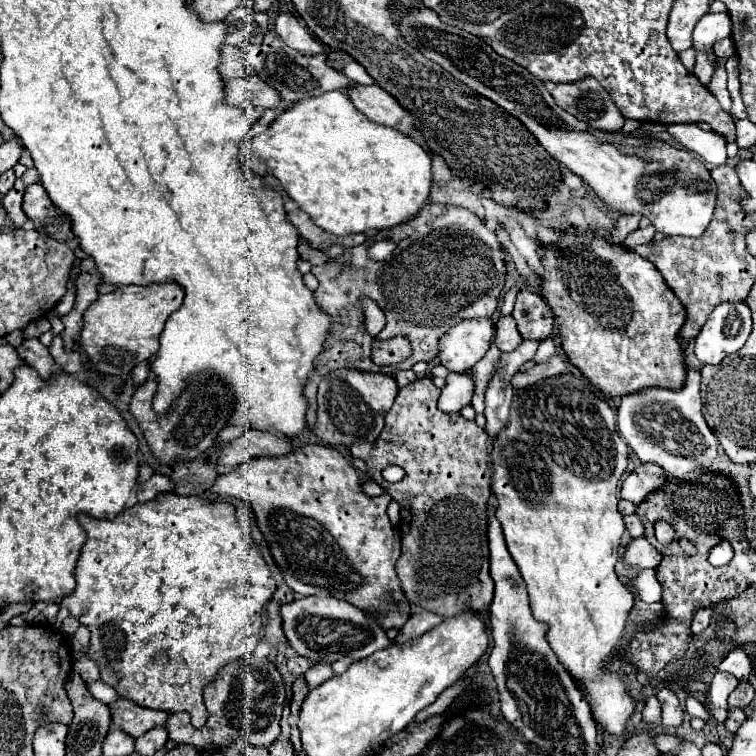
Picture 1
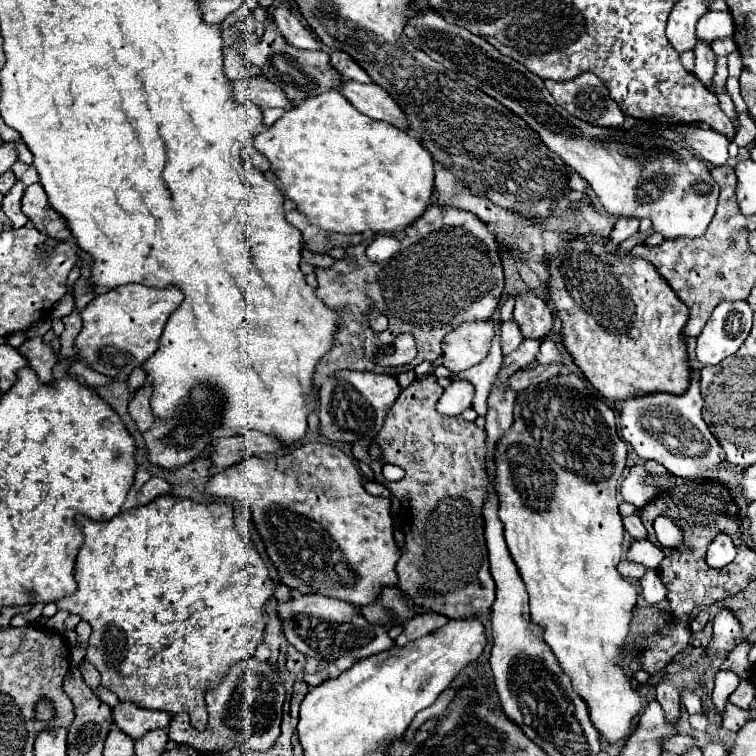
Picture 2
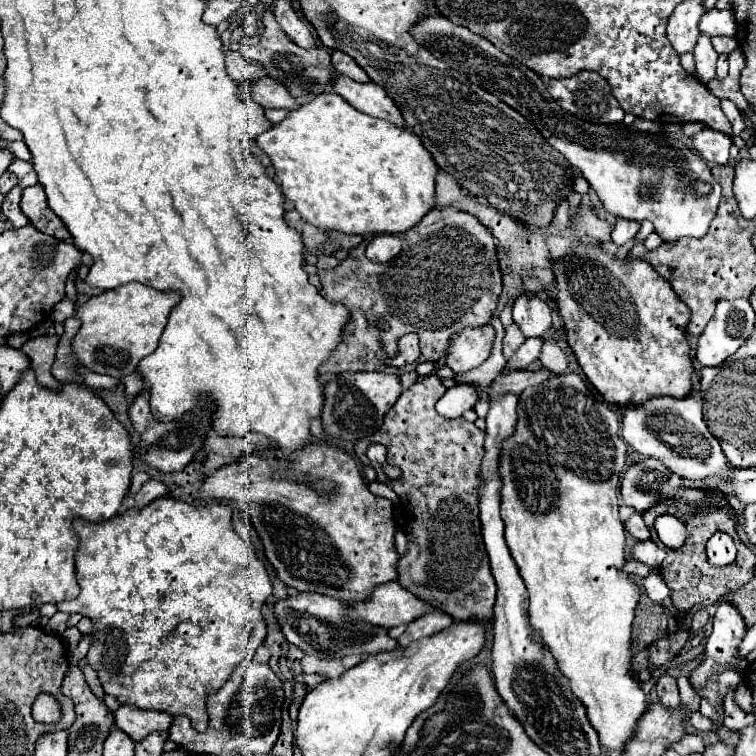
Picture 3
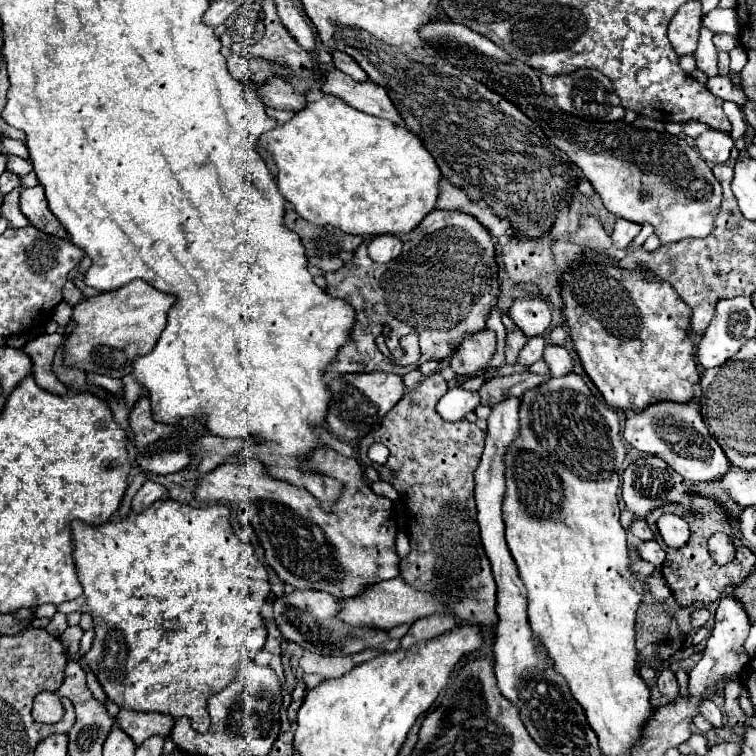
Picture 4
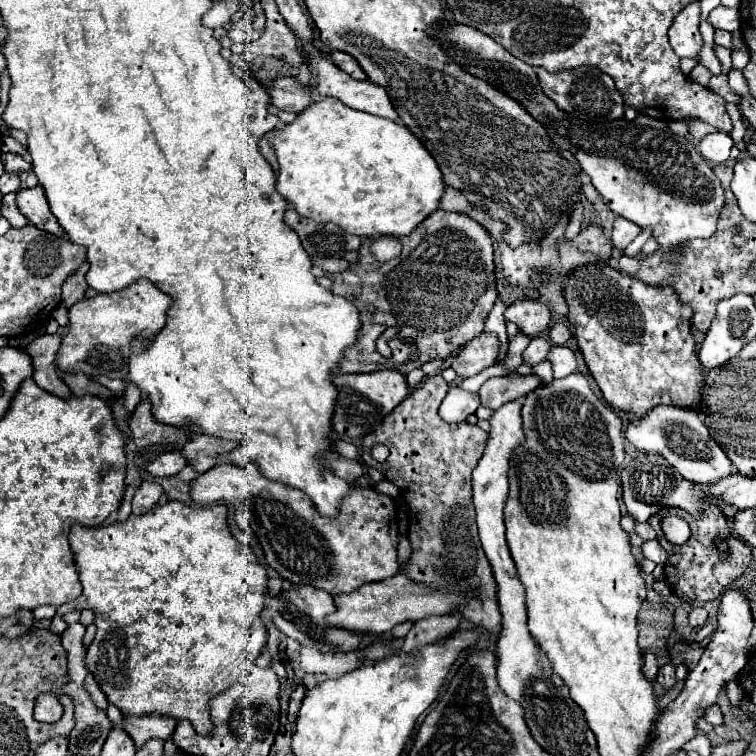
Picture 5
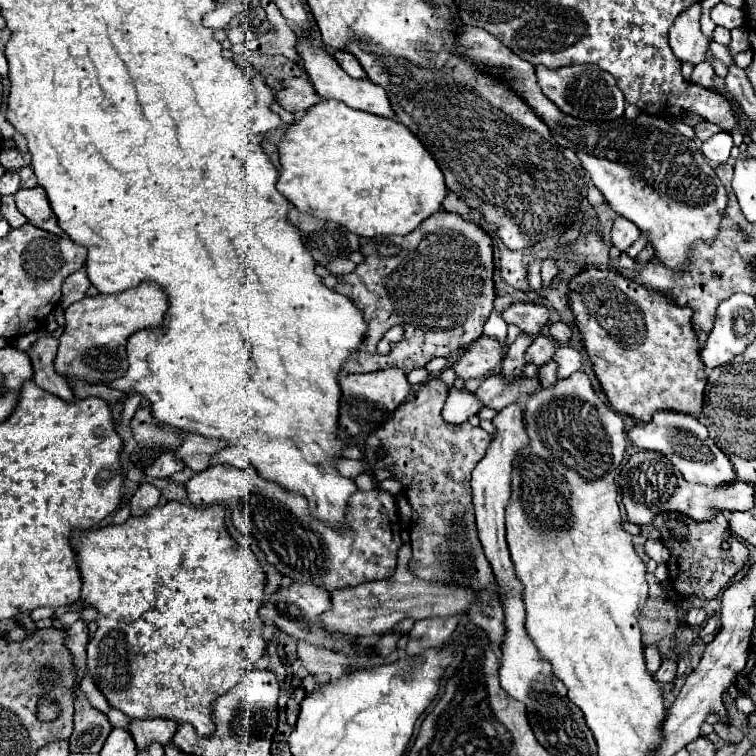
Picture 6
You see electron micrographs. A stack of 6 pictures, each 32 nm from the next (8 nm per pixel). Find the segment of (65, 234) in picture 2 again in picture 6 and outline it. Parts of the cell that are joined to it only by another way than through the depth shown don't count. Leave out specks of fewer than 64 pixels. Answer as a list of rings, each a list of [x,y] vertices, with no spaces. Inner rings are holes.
[[[42,186],[30,188],[30,190],[18,190],[16,192],[16,206],[18,210],[28,218],[28,222],[32,222],[34,226],[52,232],[56,236],[66,236],[64,230],[58,226],[56,216],[48,204],[46,192]]]

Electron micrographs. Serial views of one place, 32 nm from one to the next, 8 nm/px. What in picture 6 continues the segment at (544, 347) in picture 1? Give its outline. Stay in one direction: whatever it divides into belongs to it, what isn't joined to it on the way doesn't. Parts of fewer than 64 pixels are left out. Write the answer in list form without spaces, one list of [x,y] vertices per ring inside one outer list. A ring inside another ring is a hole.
[[[558,346],[558,350],[554,352],[552,360],[556,362],[556,368],[558,368],[558,376],[560,378],[566,378],[568,374],[574,374],[574,372],[582,368],[582,360],[584,356],[570,348],[570,346]]]

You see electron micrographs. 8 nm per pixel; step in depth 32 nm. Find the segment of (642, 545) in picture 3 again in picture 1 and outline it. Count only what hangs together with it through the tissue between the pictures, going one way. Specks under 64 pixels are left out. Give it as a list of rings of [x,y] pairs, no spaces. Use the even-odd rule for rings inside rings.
[[[632,538],[626,544],[624,564],[628,568],[656,568],[660,564],[660,552],[646,538]]]

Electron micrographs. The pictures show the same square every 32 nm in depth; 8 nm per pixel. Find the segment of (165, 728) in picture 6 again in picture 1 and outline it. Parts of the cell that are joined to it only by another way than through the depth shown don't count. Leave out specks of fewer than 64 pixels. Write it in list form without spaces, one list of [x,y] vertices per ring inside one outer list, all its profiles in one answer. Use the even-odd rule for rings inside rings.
[[[120,698],[108,706],[112,714],[112,724],[130,734],[132,738],[140,738],[154,726],[164,726],[168,714],[162,710],[150,710],[134,704],[128,698]]]

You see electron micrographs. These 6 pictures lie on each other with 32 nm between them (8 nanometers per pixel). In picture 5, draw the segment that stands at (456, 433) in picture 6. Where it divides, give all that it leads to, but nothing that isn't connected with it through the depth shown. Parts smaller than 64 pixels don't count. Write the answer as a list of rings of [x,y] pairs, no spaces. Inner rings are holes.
[[[440,374],[416,386],[384,418],[382,426],[362,440],[362,460],[384,472],[384,478],[400,488],[402,500],[408,506],[408,516],[414,520],[408,530],[412,554],[404,564],[404,574],[430,590],[466,594],[468,600],[456,612],[472,624],[486,628],[492,634],[492,642],[496,642],[502,616],[498,612],[492,568],[480,546],[472,504],[472,470],[488,438],[478,426],[468,422],[448,424],[440,418],[438,406],[446,392],[448,384]],[[378,442],[390,450],[384,464],[374,462],[368,454],[372,444]]]

